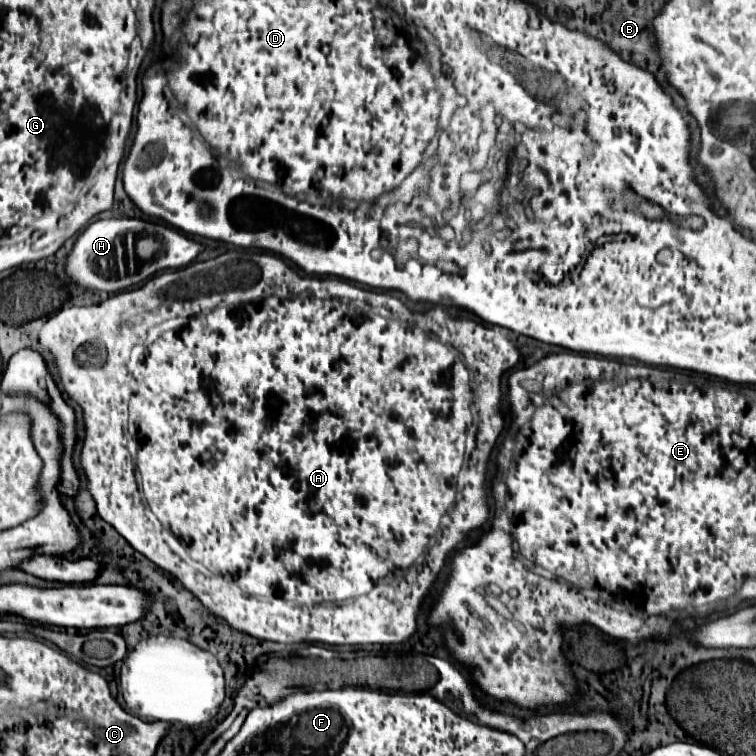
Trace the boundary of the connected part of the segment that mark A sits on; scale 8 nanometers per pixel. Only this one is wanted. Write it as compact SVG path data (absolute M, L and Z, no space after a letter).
M226 251L224 255L210 259L210 261L194 261L188 267L176 269L176 271L164 271L154 275L146 285L124 291L118 295L112 295L100 305L92 307L68 307L52 315L46 325L40 331L40 343L46 345L52 355L56 357L60 379L66 389L66 393L80 403L84 411L84 423L86 423L86 439L82 447L82 467L88 477L88 491L92 493L100 517L110 523L138 553L148 557L152 563L156 563L160 569L172 573L190 593L194 593L206 611L210 615L222 617L228 621L228 625L236 631L248 633L256 639L268 639L278 643L324 643L324 645L370 645L370 643L402 643L410 635L416 633L416 615L420 609L422 599L430 591L430 587L436 581L436 575L444 567L449 556L454 552L458 543L463 543L471 533L478 533L490 521L487 500L488 485L485 481L488 455L504 427L502 417L498 415L500 405L500 377L504 371L512 369L518 359L518 347L502 333L500 327L494 325L480 325L469 317L451 317L441 306L433 306L425 311L418 312L408 308L401 299L396 299L387 291L366 291L358 289L356 285L350 285L348 281L340 279L310 279L294 273L282 259L268 255L268 253L242 253L242 251Z

